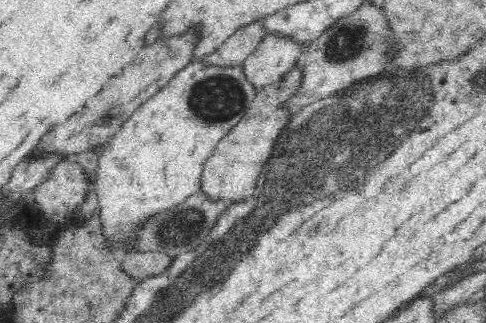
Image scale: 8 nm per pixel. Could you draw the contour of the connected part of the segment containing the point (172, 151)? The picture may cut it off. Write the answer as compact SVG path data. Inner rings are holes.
M192 59L185 67L177 70L153 97L147 98L133 110L98 157L93 189L98 199L96 220L101 226L103 241L125 245L135 237L135 223L131 223L135 218L170 210L189 196L196 195L200 189L205 162L222 137L245 115L258 90L247 78L243 64L223 66L207 64L203 59Z

